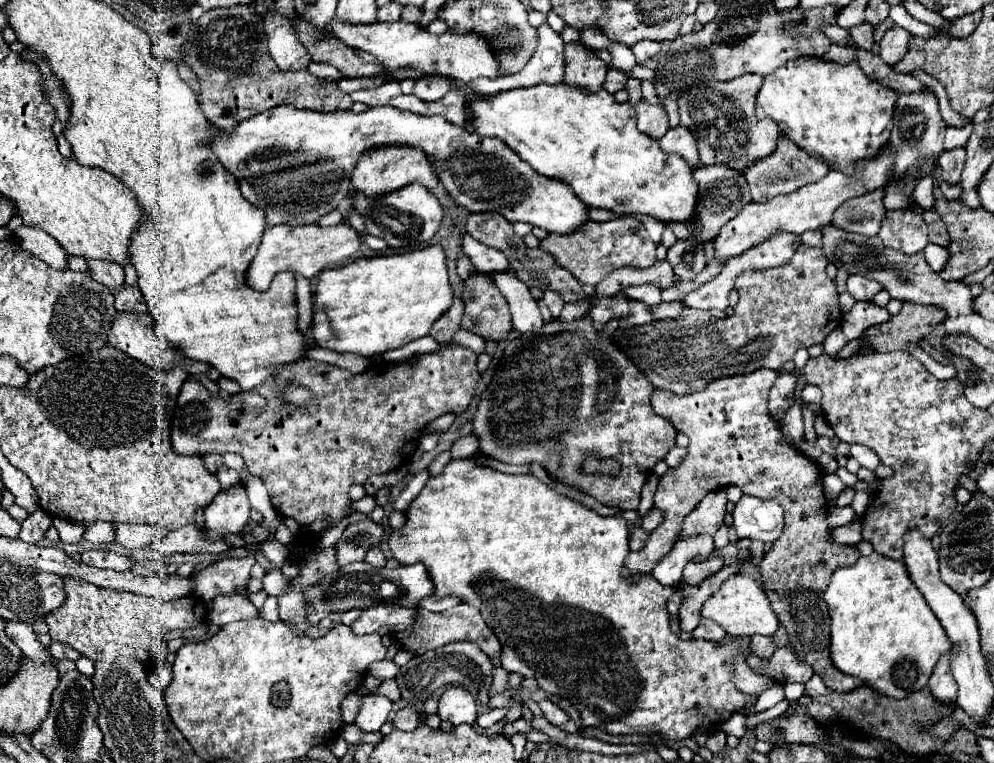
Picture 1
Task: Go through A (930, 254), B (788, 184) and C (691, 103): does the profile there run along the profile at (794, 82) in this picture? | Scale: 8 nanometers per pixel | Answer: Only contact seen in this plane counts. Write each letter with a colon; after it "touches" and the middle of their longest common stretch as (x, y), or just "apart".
A: apart
B: touches (806, 151)
C: touches (765, 117)

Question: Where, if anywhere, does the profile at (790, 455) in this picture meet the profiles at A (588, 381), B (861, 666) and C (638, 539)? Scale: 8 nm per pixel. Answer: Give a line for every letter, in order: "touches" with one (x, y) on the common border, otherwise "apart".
A: touches (659, 414)
B: touches (840, 671)
C: touches (643, 546)

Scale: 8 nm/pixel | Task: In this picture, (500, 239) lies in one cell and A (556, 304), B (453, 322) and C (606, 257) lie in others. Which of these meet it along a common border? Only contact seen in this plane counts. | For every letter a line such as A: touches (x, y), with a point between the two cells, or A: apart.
A: touches (557, 291)
B: apart
C: touches (560, 265)

